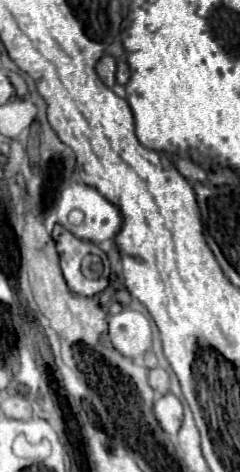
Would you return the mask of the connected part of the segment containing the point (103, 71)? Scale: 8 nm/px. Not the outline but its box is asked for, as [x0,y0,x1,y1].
[96,54,116,88]

